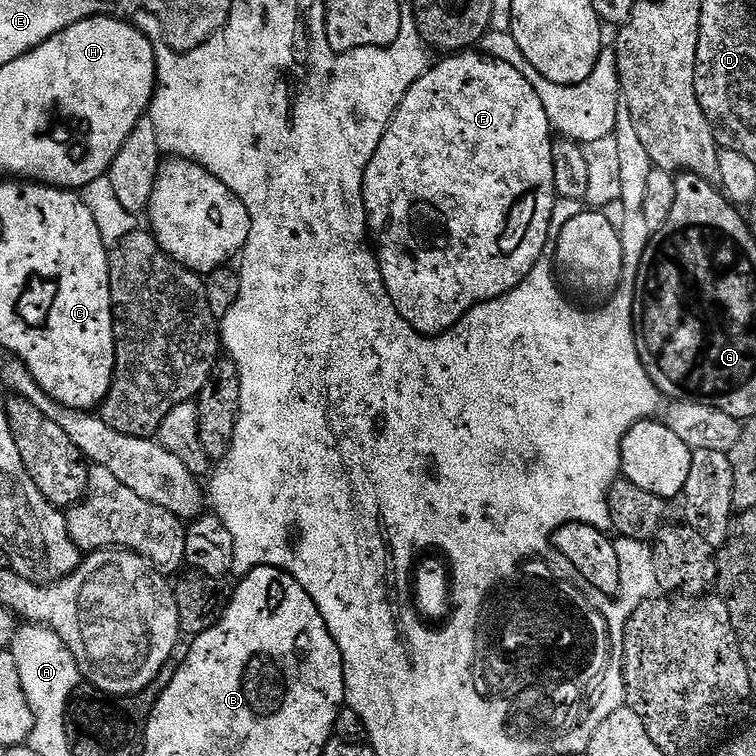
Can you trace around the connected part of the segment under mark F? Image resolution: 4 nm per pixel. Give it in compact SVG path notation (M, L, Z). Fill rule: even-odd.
M476 50L448 54L443 59L441 64L440 61L433 63L428 73L418 78L414 86L410 86L406 98L402 98L392 121L382 134L382 142L378 142L378 150L374 150L374 158L370 158L370 166L366 166L364 175L364 209L368 212L368 230L374 241L374 252L378 257L384 285L400 317L421 334L446 332L477 304L497 300L499 296L505 296L517 288L545 255L544 247L547 244L549 247L548 231L552 228L552 211L558 205L552 157L554 133L548 121L546 106L542 106L542 98L538 98L533 81L524 77L516 64L494 60L487 54L479 56Z

